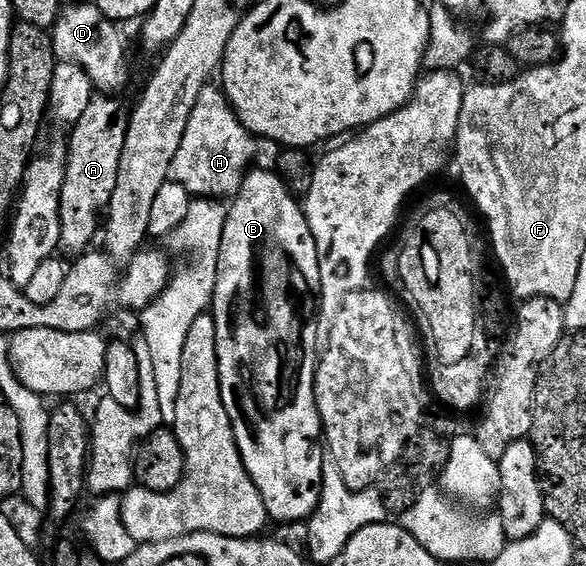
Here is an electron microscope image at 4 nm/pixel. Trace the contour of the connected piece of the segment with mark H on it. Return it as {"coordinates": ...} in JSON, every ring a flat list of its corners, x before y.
{"coordinates":[[208,86,200,90,200,99,192,110,192,118,188,118,188,130,184,130,184,142,180,142,180,150,176,150,176,158,170,167,173,183,184,186,184,190,188,190,194,198,233,198,241,190,246,173,251,171,254,144,256,138,242,125,225,92,221,87]]}

